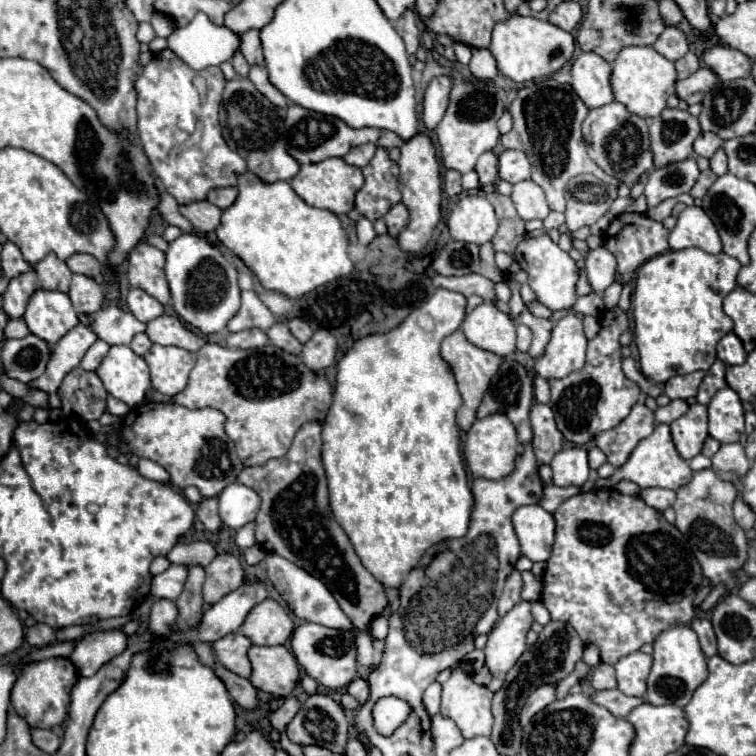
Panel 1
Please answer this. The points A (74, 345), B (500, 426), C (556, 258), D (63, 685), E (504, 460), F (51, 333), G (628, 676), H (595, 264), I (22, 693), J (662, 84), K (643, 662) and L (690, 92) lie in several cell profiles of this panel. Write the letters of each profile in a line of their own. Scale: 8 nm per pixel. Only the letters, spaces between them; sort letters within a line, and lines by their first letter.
A
B E
C
D I
F
G K
H
J
L

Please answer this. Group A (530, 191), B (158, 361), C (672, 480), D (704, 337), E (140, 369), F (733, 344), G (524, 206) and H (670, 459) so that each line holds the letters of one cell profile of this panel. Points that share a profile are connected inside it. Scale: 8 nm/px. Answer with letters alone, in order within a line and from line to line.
A G
B
C H
D
E
F

